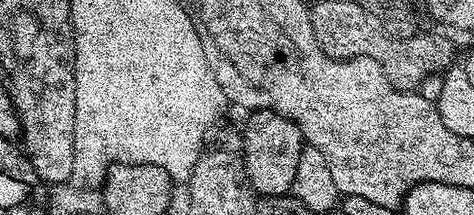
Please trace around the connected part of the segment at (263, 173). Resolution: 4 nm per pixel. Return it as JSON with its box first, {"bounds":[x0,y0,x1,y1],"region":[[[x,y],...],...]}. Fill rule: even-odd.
{"bounds":[241,111,305,196],"region":[[[253,111],[246,117],[247,124],[241,130],[241,146],[252,189],[256,196],[288,194],[293,177],[297,177],[297,164],[305,146],[301,129],[297,129],[292,119],[276,111]]]}

